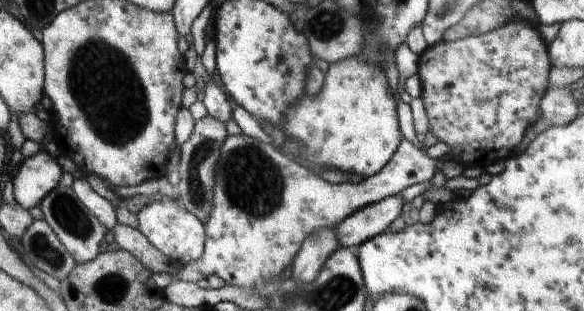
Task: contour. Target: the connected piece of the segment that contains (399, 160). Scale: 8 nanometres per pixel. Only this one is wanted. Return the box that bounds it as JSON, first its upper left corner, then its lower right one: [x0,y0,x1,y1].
[175,133,465,291]

